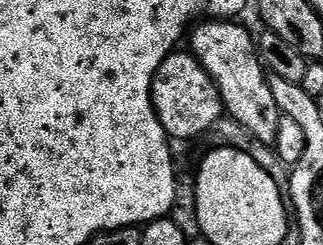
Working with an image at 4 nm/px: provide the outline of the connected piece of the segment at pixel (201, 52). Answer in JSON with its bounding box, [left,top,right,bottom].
[187,18,281,146]

